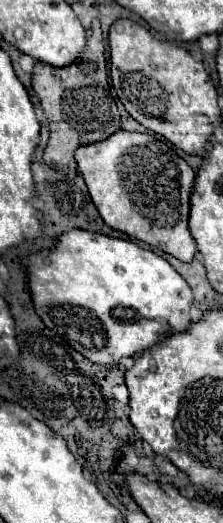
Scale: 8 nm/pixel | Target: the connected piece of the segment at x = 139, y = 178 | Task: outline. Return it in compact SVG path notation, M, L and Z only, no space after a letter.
M116 130L104 142L80 146L74 156L90 198L110 228L172 254L182 262L192 262L196 242L188 230L188 212L194 170L168 142L144 132Z

